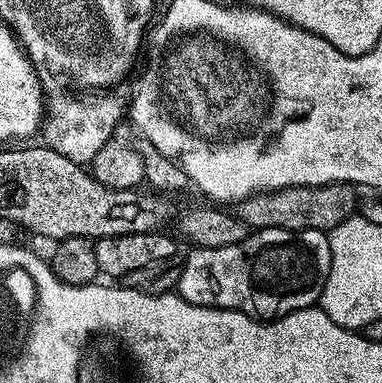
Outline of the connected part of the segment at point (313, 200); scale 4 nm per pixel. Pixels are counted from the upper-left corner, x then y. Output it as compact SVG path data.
M338 181L332 185L306 185L305 187L285 187L274 189L272 193L255 193L238 202L239 218L252 230L256 229L288 229L296 235L306 229L316 229L327 233L336 229L345 219L356 216L356 186Z

